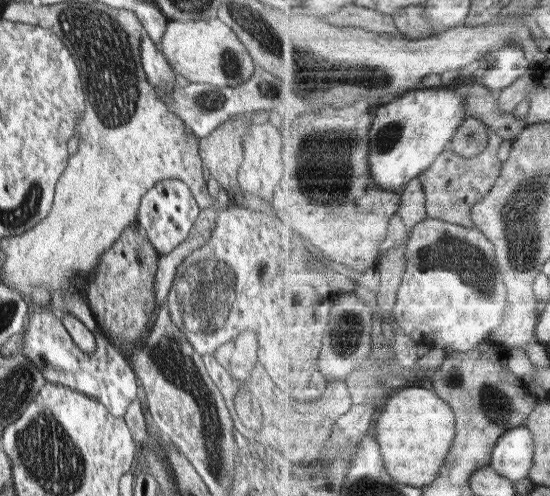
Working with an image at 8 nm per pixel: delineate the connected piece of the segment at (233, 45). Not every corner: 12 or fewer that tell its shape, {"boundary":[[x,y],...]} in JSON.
{"boundary":[[218,17],[168,20],[160,44],[191,83],[233,87],[259,70]]}

